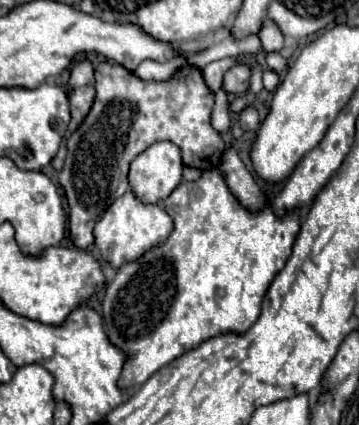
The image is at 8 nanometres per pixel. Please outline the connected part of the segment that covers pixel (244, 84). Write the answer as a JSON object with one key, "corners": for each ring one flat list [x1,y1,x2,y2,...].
{"corners":[[236,64,232,66,226,74,224,74,224,90,228,94,236,94,242,96,250,86,250,70,244,64]]}

